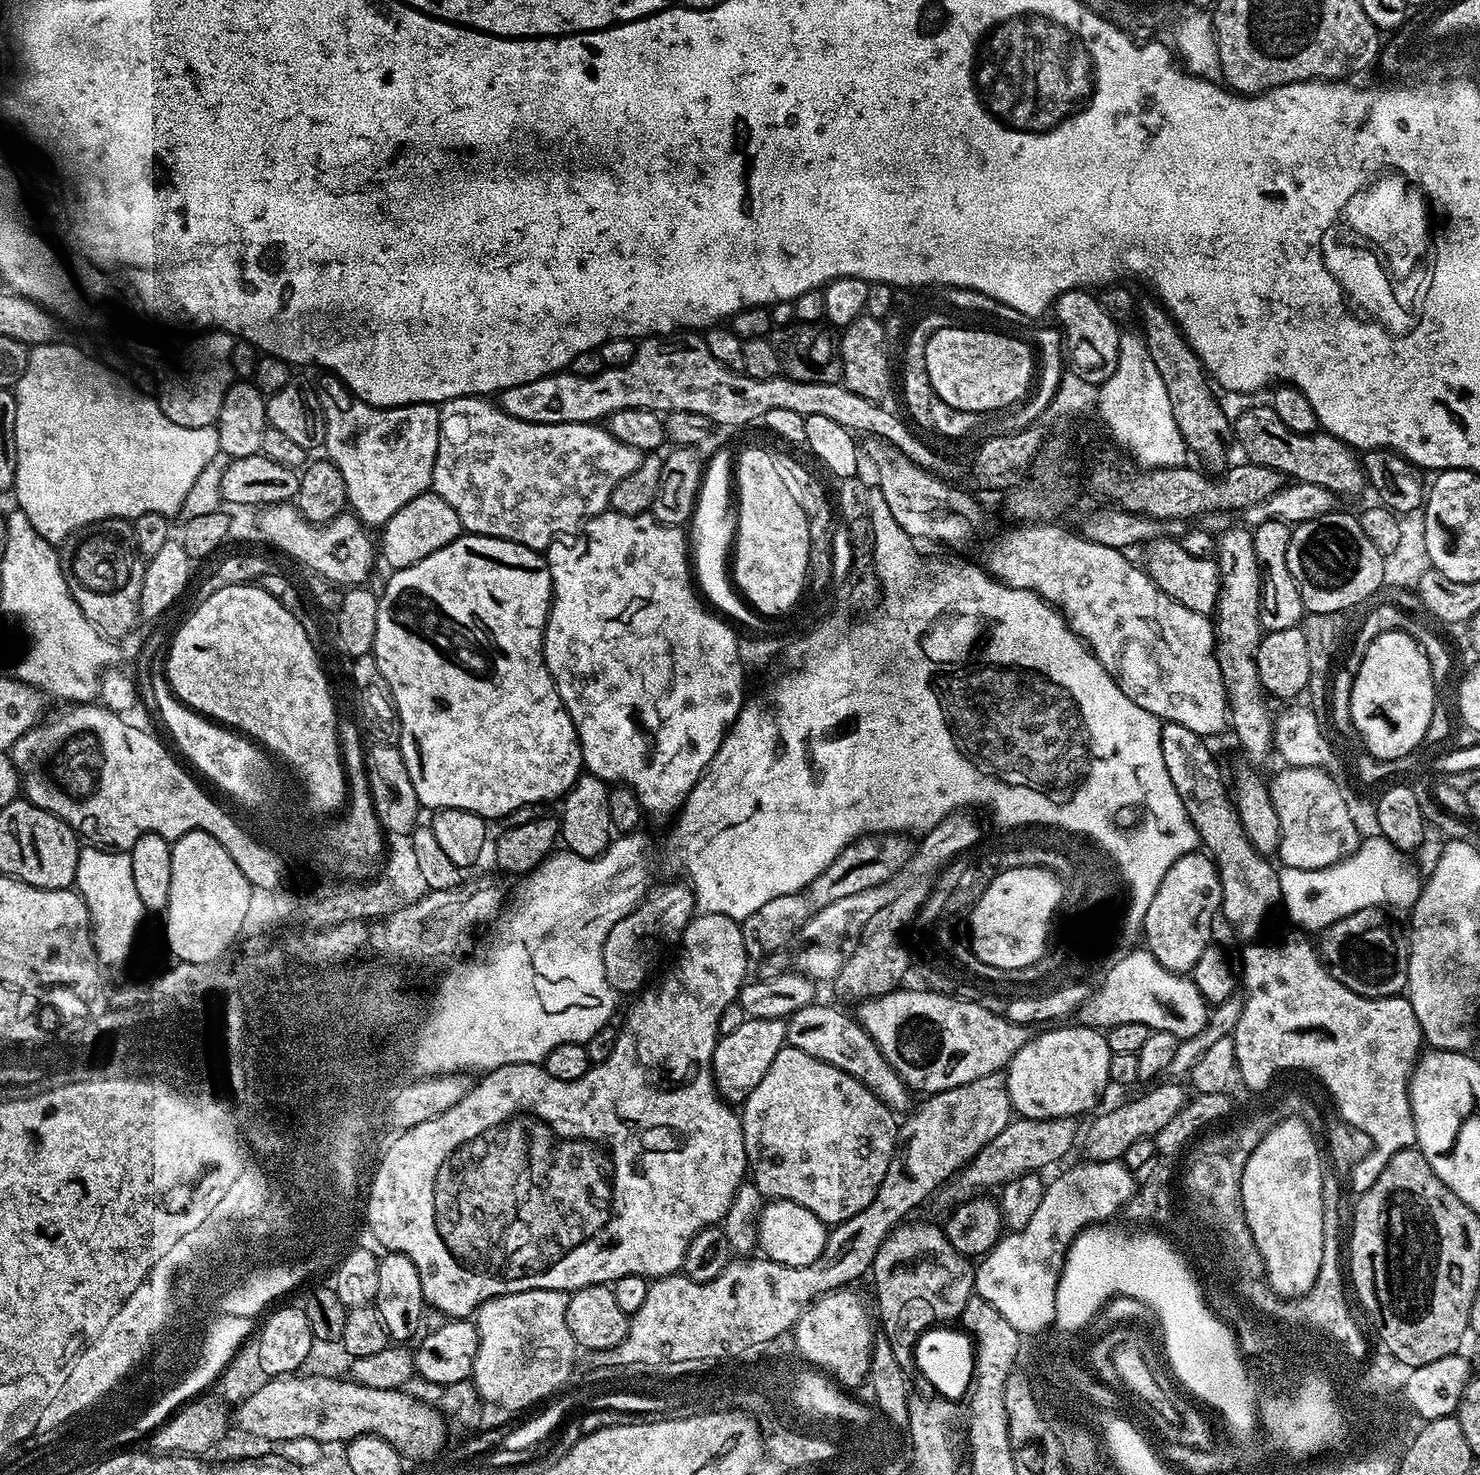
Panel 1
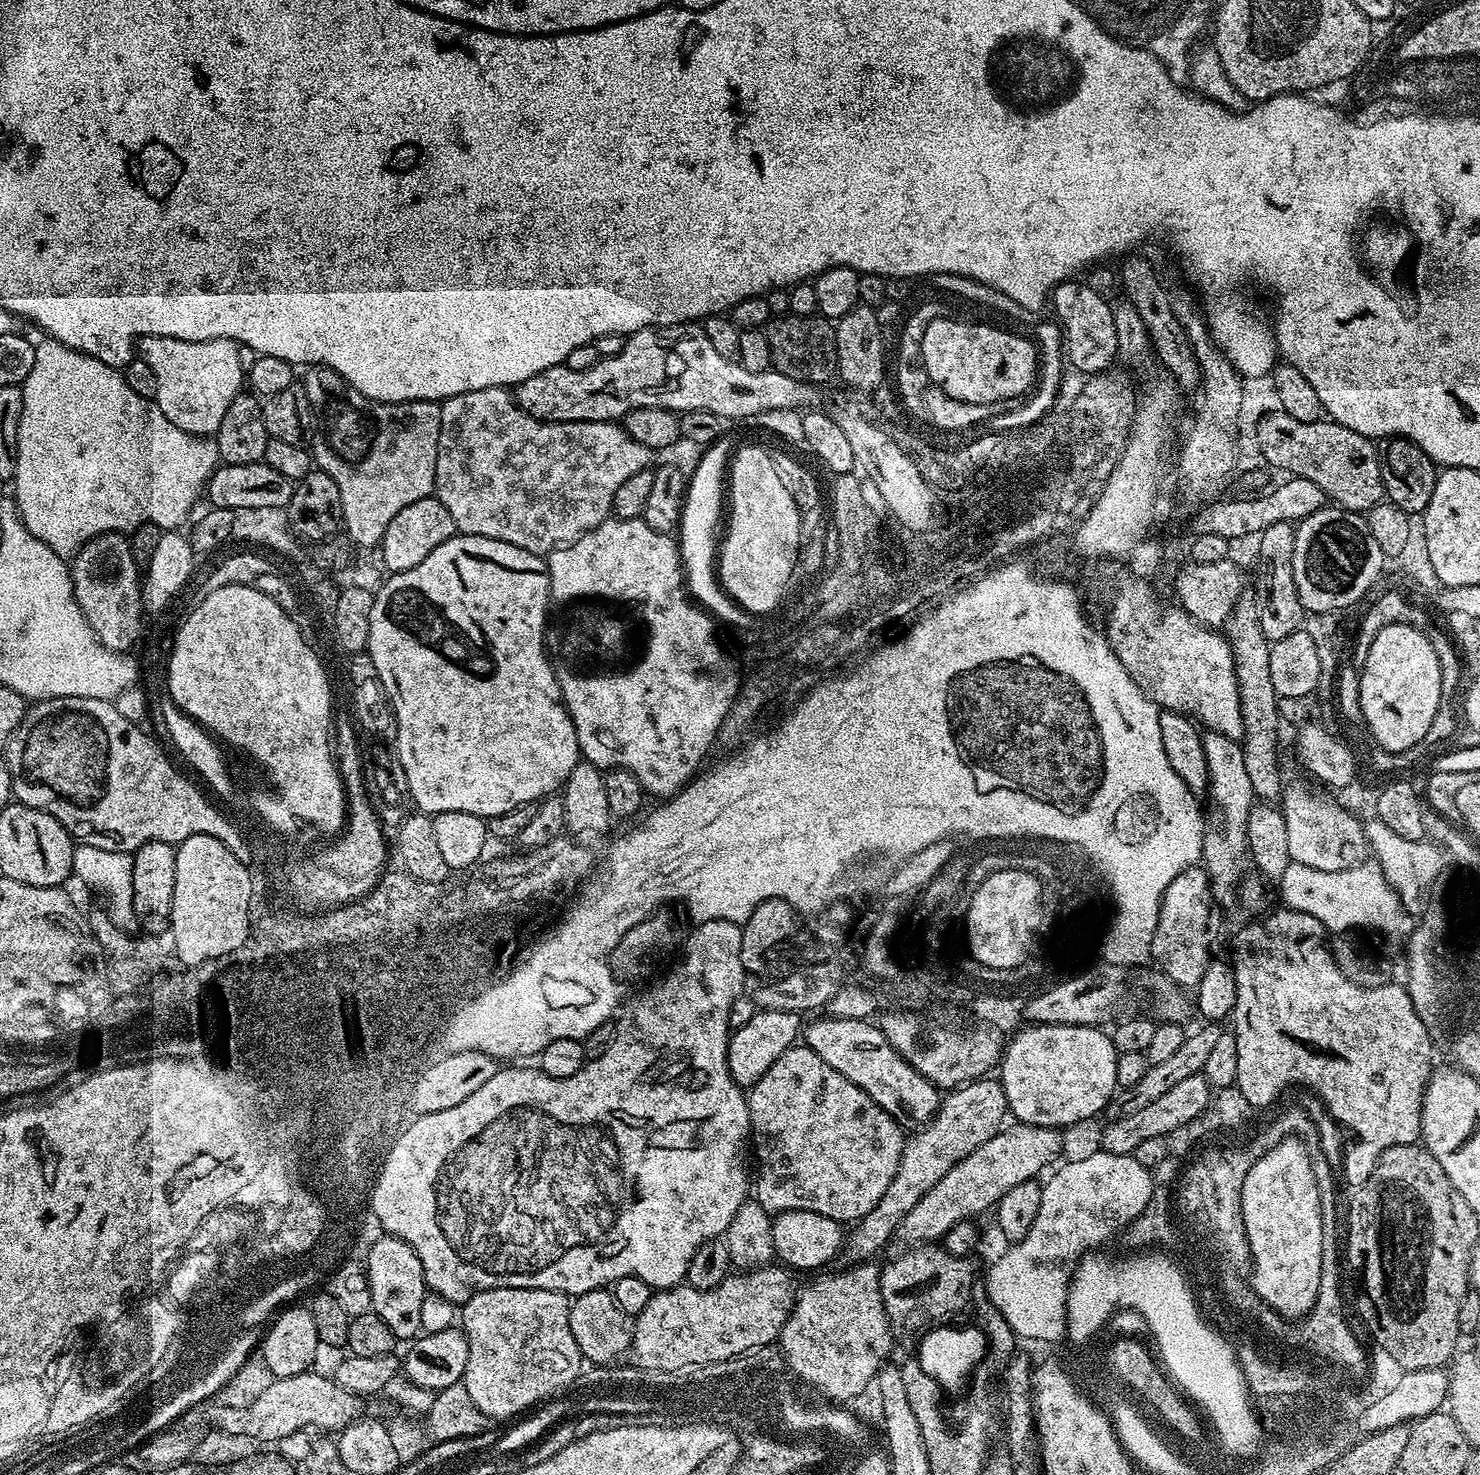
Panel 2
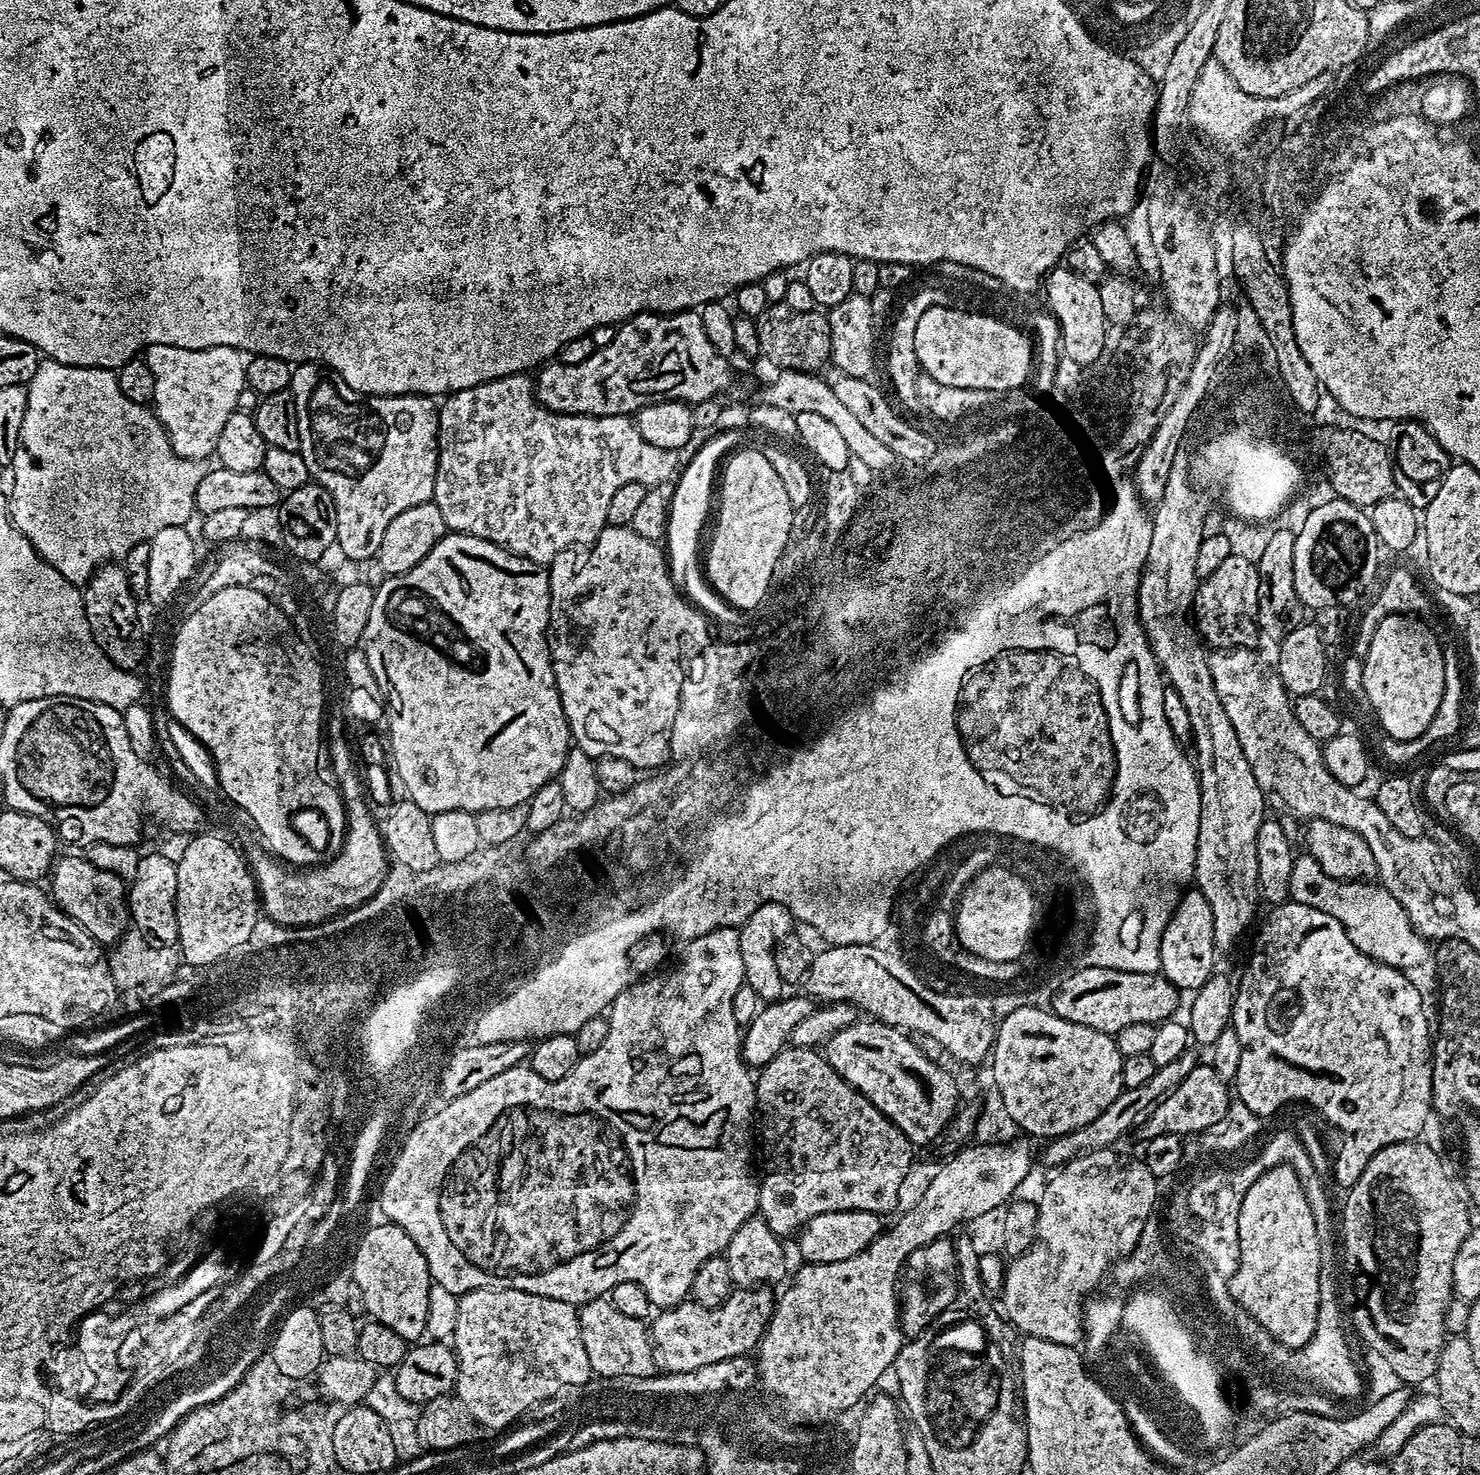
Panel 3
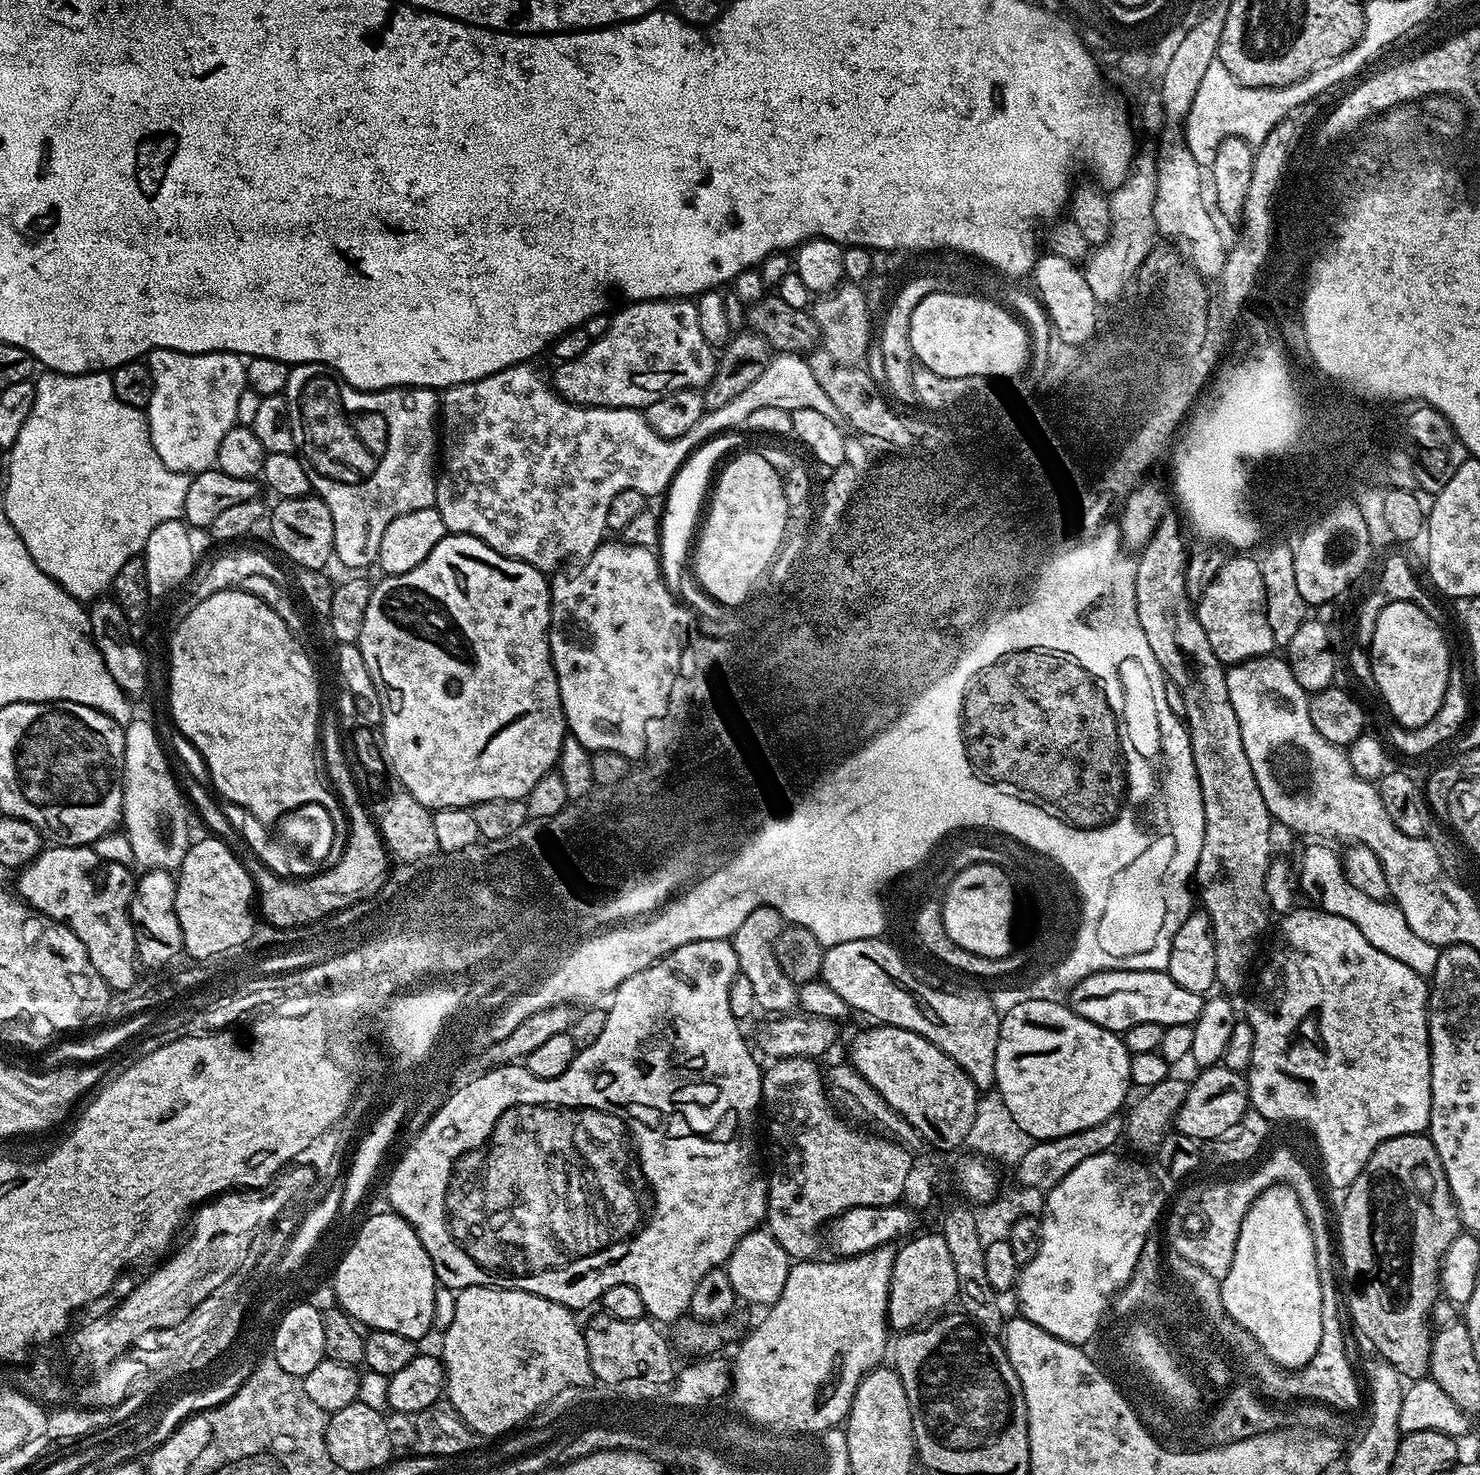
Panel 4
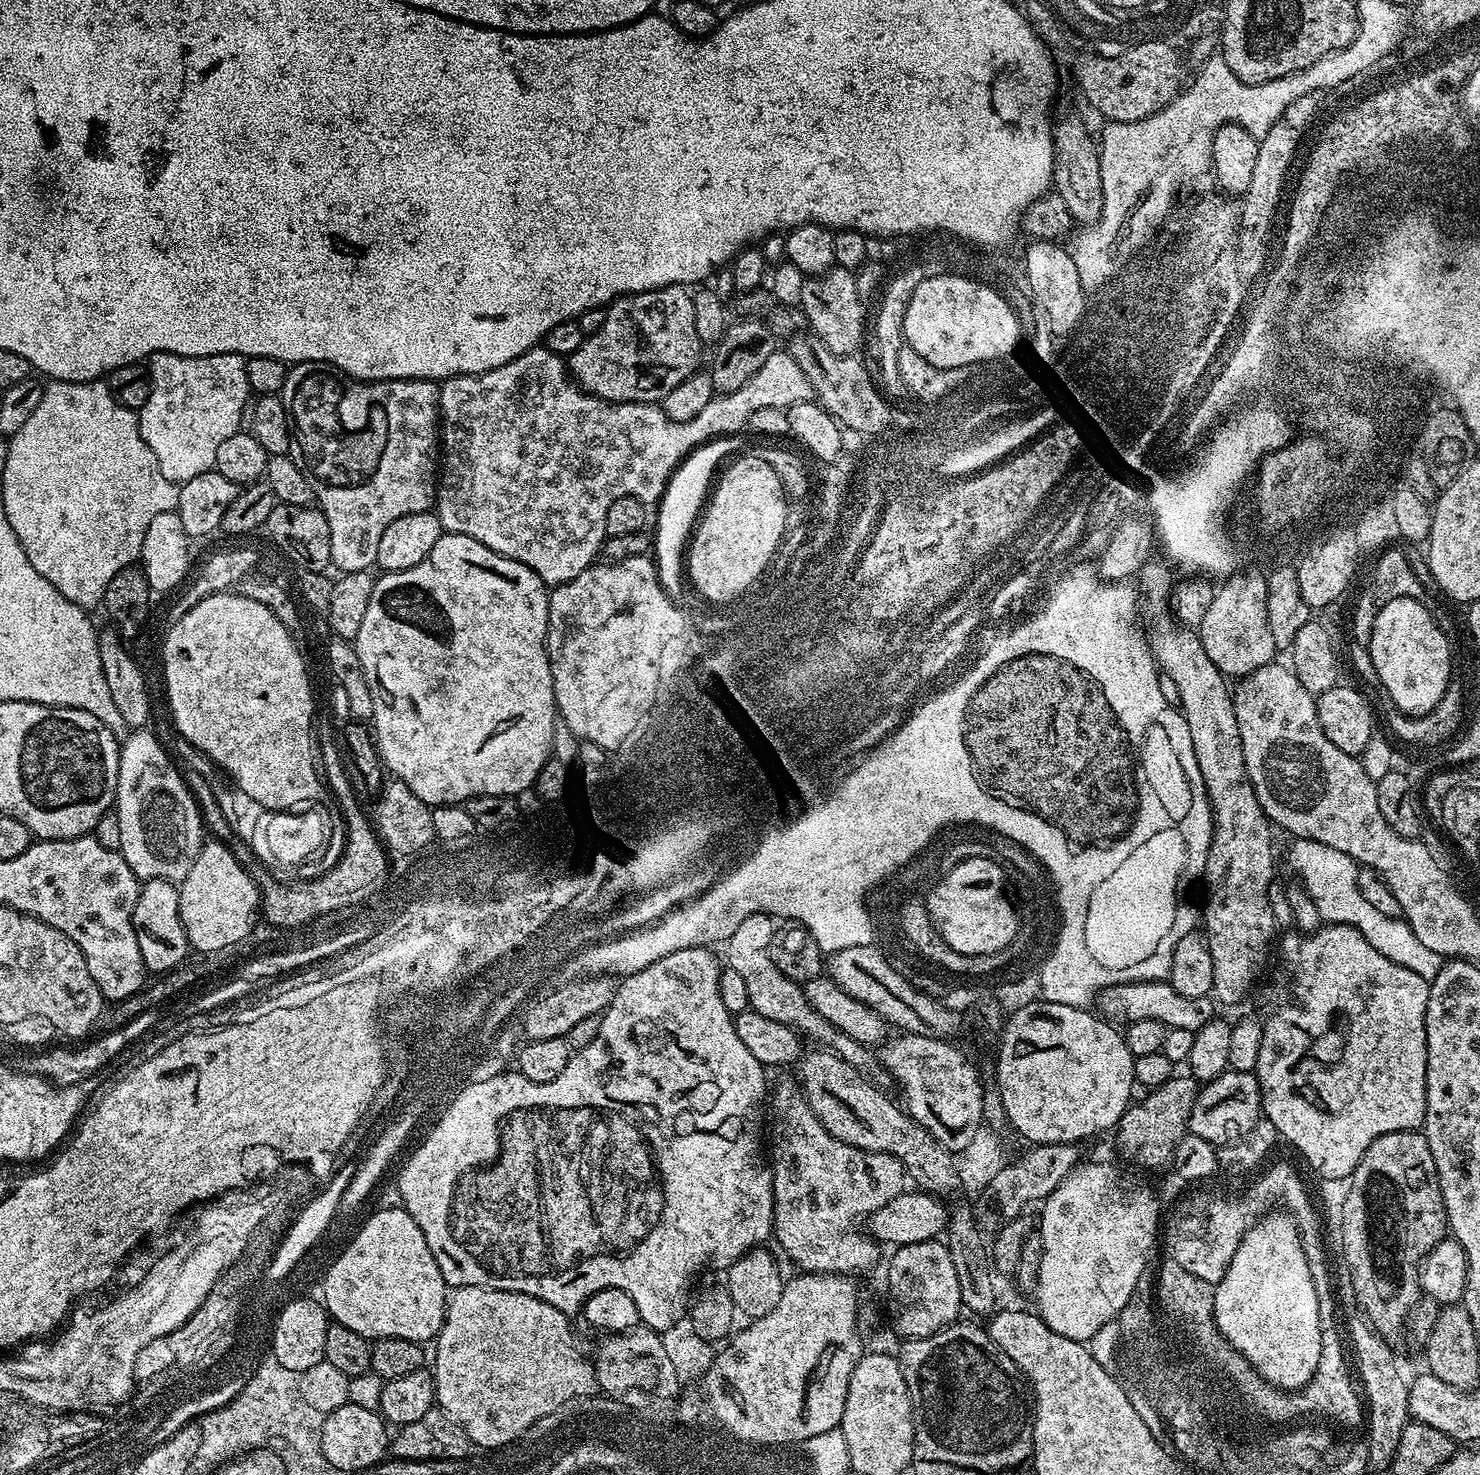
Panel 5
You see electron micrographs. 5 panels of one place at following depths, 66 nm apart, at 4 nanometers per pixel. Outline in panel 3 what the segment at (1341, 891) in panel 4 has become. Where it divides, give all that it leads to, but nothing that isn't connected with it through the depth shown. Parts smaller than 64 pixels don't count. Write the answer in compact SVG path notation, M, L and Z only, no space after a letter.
M1300 854L1294 862L1290 890L1291 899L1306 906L1314 906L1314 910L1326 910L1330 918L1342 922L1358 950L1367 952L1373 960L1401 970L1413 970L1412 968L1426 963L1427 960L1429 963L1429 941L1412 929L1410 918L1406 910L1402 910L1398 898L1394 898L1394 894L1387 892L1379 883L1335 880L1322 870L1315 858Z

